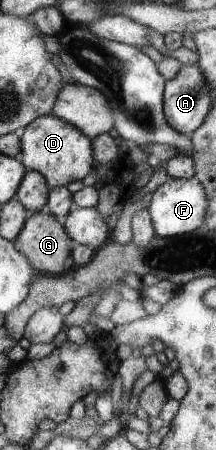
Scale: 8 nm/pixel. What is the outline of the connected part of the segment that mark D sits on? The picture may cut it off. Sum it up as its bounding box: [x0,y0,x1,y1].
[18,115,94,188]

